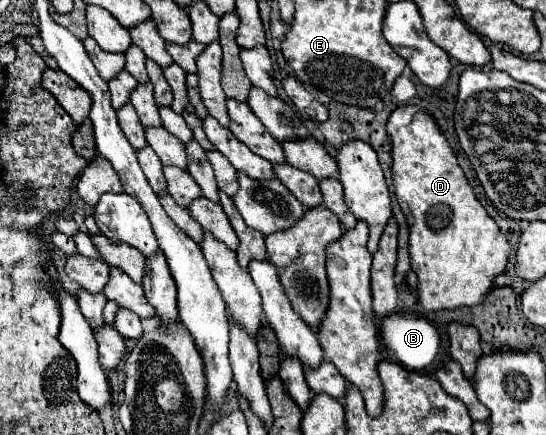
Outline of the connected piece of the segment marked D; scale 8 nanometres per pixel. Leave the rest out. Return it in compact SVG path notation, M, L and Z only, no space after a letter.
M402 105L390 115L386 131L394 155L394 193L410 225L410 265L418 275L422 307L440 311L482 303L494 279L506 269L510 255L506 235L476 199L430 113L418 105Z

